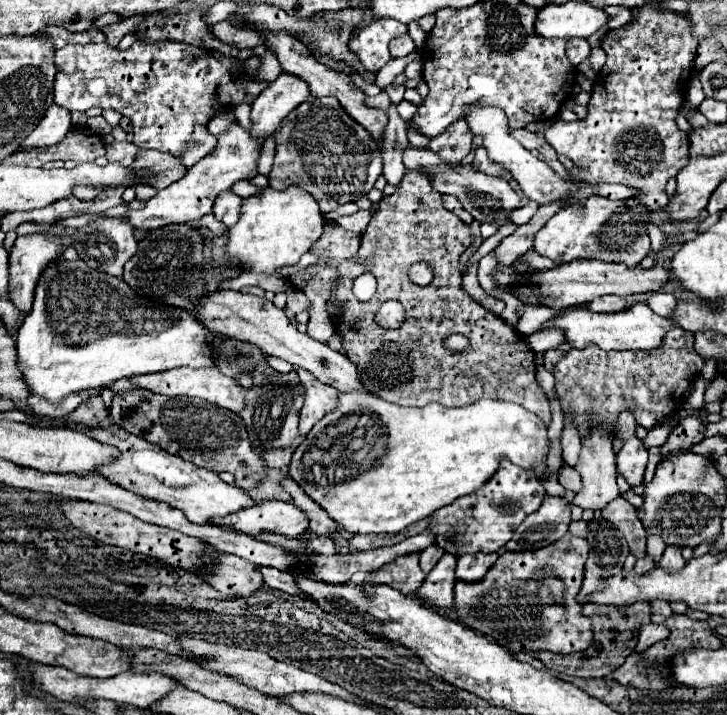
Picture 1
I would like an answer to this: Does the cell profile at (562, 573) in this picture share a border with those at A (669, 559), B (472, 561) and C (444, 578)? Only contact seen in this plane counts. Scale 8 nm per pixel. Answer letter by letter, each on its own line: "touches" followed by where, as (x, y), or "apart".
A: apart
B: touches (483, 575)
C: touches (454, 592)

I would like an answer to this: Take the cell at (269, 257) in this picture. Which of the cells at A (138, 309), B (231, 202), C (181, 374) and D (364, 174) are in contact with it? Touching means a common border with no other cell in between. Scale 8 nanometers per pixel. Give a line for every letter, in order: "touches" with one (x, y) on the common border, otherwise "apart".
A: apart
B: touches (239, 214)
C: apart
D: touches (300, 189)

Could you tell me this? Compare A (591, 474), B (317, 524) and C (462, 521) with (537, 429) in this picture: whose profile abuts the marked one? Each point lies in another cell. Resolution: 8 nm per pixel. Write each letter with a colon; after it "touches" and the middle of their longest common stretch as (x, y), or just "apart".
A: apart
B: touches (312, 500)
C: touches (487, 481)

